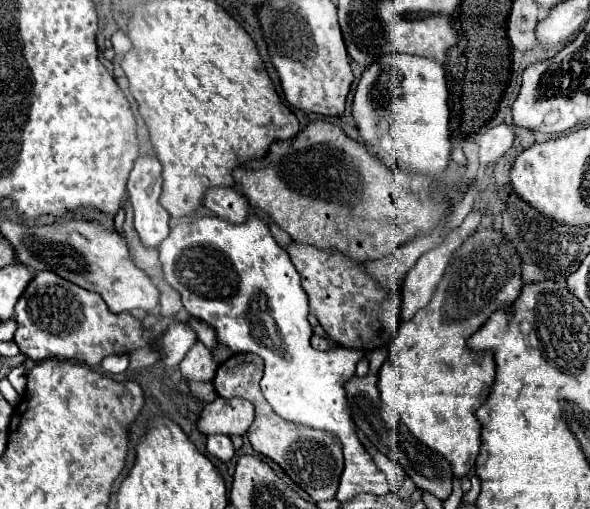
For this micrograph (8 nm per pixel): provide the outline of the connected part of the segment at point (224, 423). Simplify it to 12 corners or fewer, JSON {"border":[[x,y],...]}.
{"border":[[216,398],[200,414],[202,434],[244,436],[254,406],[244,398]]}

